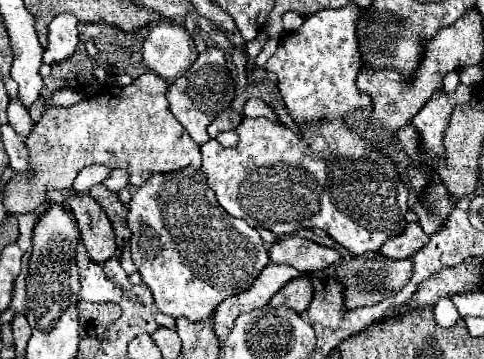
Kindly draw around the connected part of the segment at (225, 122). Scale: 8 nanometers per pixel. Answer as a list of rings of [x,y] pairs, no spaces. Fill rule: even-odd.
[[[228,108],[226,112],[222,112],[222,114],[208,126],[208,134],[210,134],[212,138],[216,138],[218,132],[224,132],[224,130],[236,130],[236,126],[238,126],[240,122],[242,122],[242,116],[240,116],[236,110]]]

